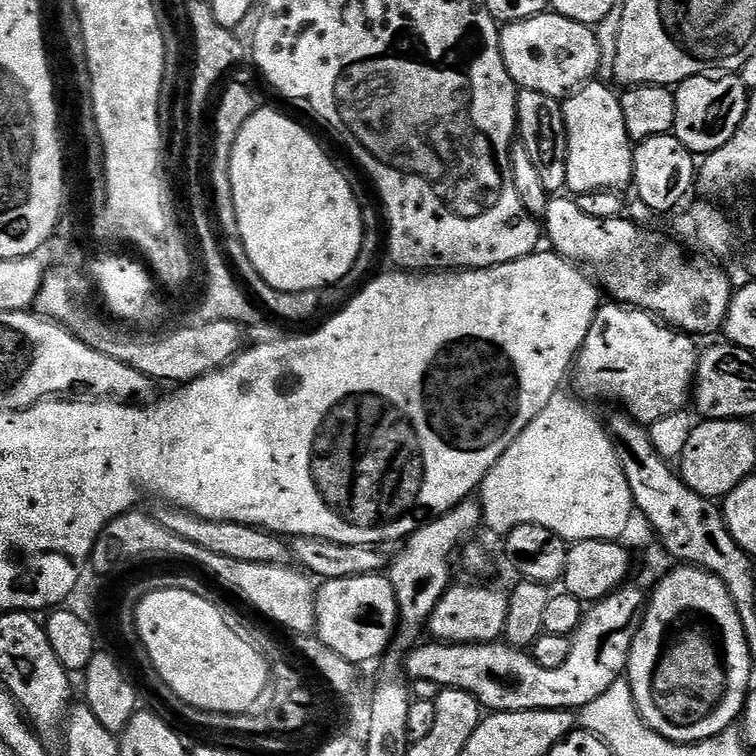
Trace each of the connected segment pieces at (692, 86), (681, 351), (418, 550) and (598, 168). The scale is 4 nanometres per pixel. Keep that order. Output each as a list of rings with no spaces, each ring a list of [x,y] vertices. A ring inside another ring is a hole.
[[[736,74],[695,76],[675,89],[676,126],[674,134],[694,154],[707,154],[726,146],[746,114],[750,89]]]
[[[619,302],[601,303],[594,322],[586,334],[586,342],[574,361],[576,388],[585,401],[617,400],[619,407],[640,424],[650,426],[681,411],[689,403],[692,378],[696,375],[698,347],[691,335],[679,331],[641,308],[630,308]]]
[[[469,498],[461,502],[458,506],[454,506],[446,514],[437,516],[428,521],[427,524],[412,533],[403,541],[400,553],[396,556],[396,561],[389,563],[386,568],[386,575],[390,586],[394,590],[394,598],[398,606],[398,631],[394,637],[395,643],[401,644],[404,650],[411,649],[413,645],[421,639],[420,631],[425,631],[426,625],[431,621],[434,610],[438,606],[438,602],[448,593],[452,580],[452,555],[459,553],[464,545],[473,539],[472,536],[476,532],[476,527],[479,529],[482,524],[480,514],[480,505],[475,499]]]
[[[589,82],[577,88],[563,101],[566,122],[567,191],[581,196],[587,192],[627,189],[632,182],[632,150],[634,141],[628,136],[626,118],[622,118],[620,96],[604,84]]]

